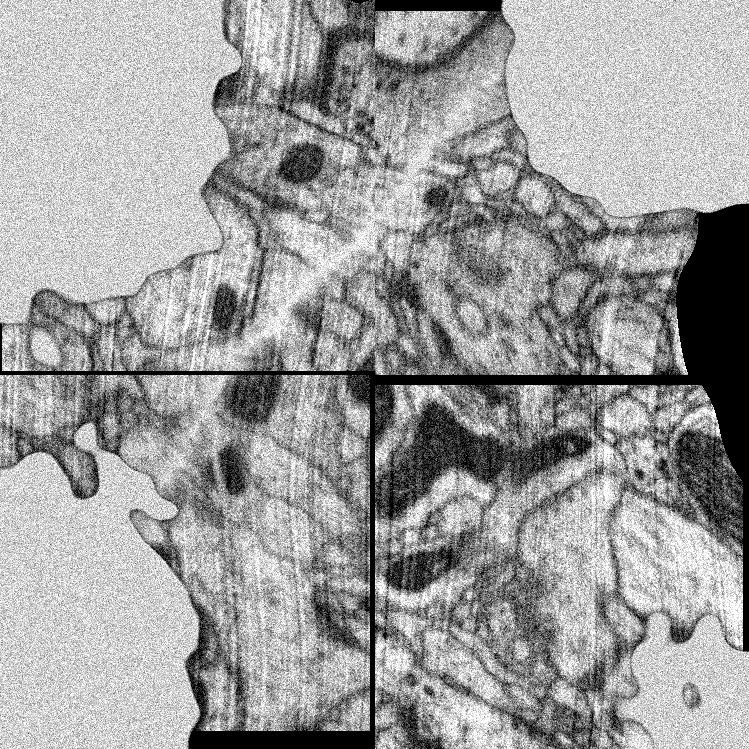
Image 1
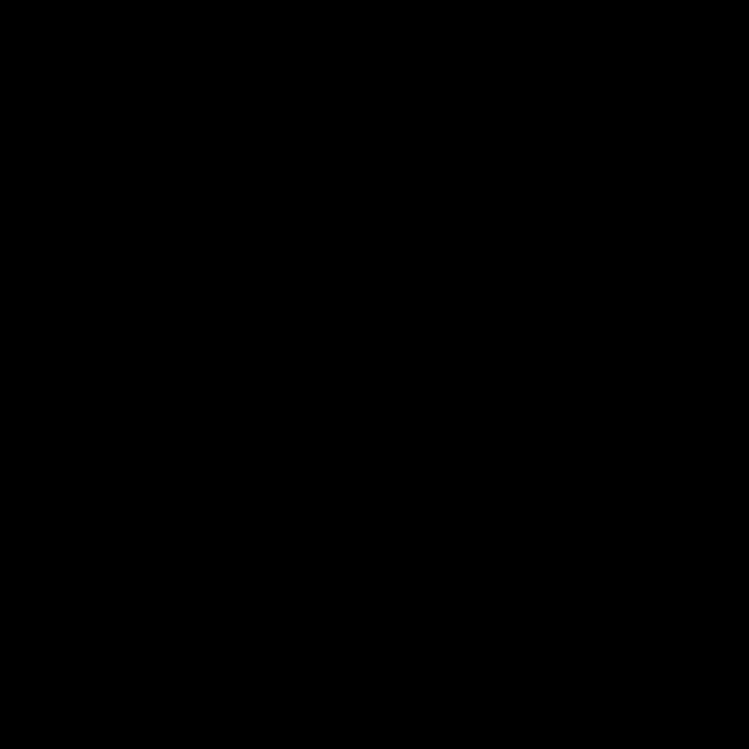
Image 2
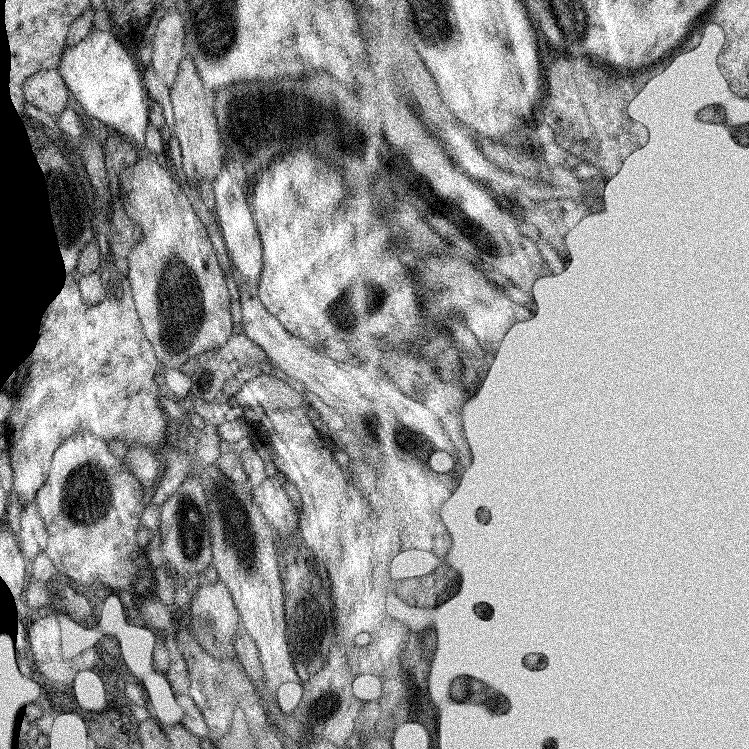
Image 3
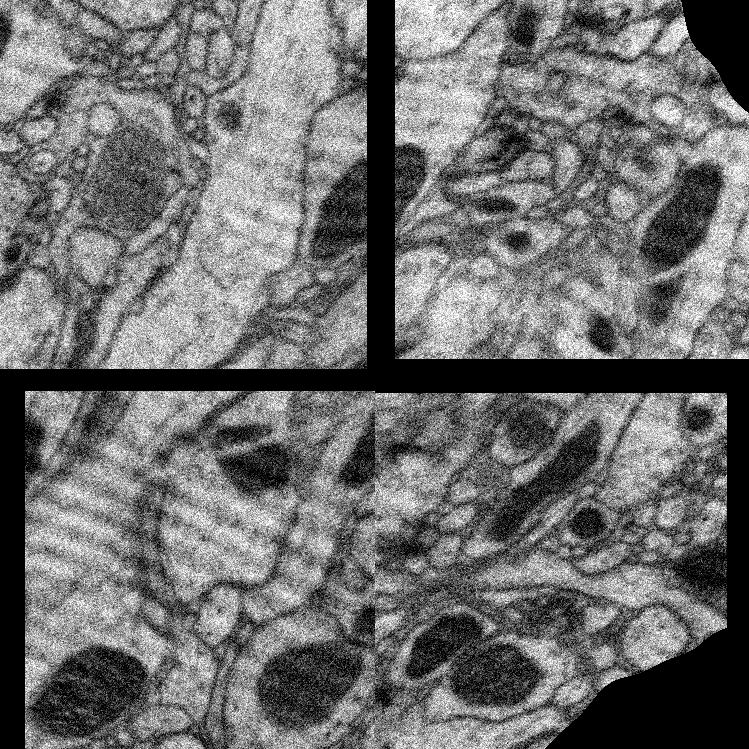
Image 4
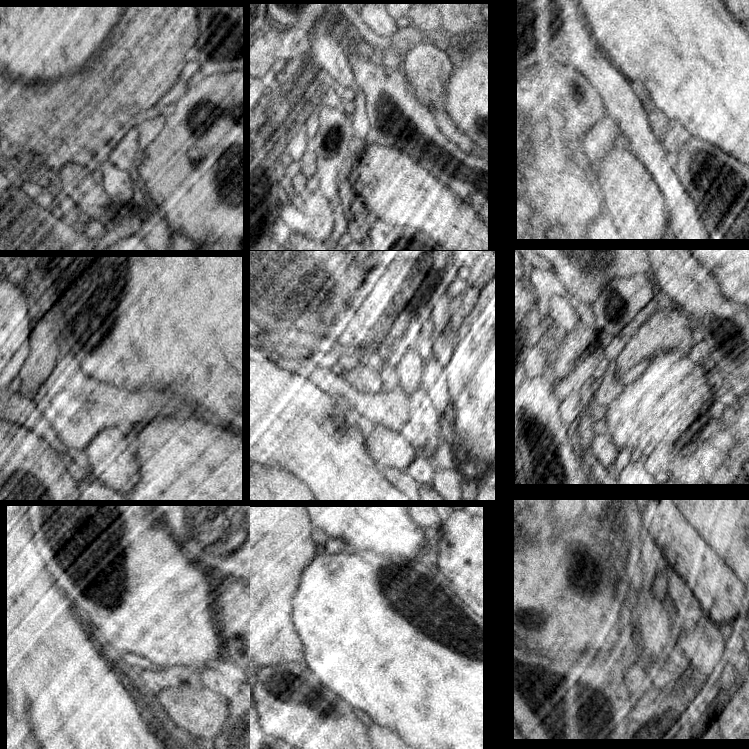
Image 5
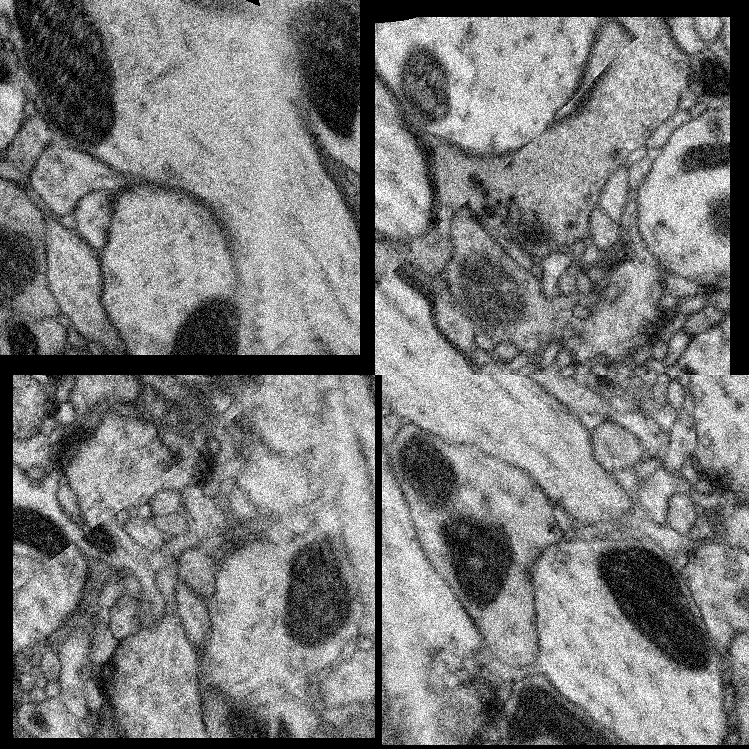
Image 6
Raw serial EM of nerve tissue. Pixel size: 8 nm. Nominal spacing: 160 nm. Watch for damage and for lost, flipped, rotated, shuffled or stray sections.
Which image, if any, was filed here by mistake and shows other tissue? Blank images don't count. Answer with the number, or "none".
none

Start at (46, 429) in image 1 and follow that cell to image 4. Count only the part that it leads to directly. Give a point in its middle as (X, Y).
(296, 689)

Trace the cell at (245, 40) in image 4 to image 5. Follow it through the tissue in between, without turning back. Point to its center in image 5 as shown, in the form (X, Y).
(424, 512)

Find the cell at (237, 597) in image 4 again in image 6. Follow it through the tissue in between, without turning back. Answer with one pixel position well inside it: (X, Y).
(93, 213)

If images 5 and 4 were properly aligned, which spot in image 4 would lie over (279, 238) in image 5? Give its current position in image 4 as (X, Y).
(712, 539)

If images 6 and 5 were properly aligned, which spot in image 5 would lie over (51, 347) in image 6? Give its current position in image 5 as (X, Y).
(626, 295)

